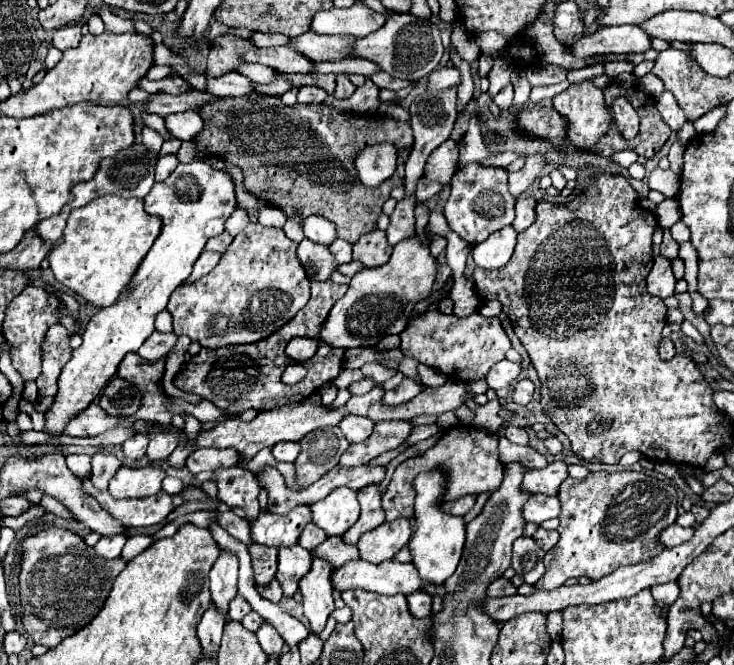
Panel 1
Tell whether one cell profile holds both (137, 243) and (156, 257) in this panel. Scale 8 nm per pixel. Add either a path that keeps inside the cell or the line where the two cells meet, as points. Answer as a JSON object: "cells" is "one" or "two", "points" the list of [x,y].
{"cells":"two","points":[[133,274],[140,266],[141,260],[148,253],[149,248],[154,244],[156,237],[160,234],[161,227]]}

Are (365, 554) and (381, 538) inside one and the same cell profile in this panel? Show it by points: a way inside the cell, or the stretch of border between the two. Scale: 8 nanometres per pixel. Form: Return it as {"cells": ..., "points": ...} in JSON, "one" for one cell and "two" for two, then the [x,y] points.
{"cells":"one","points":[[378,552]]}

